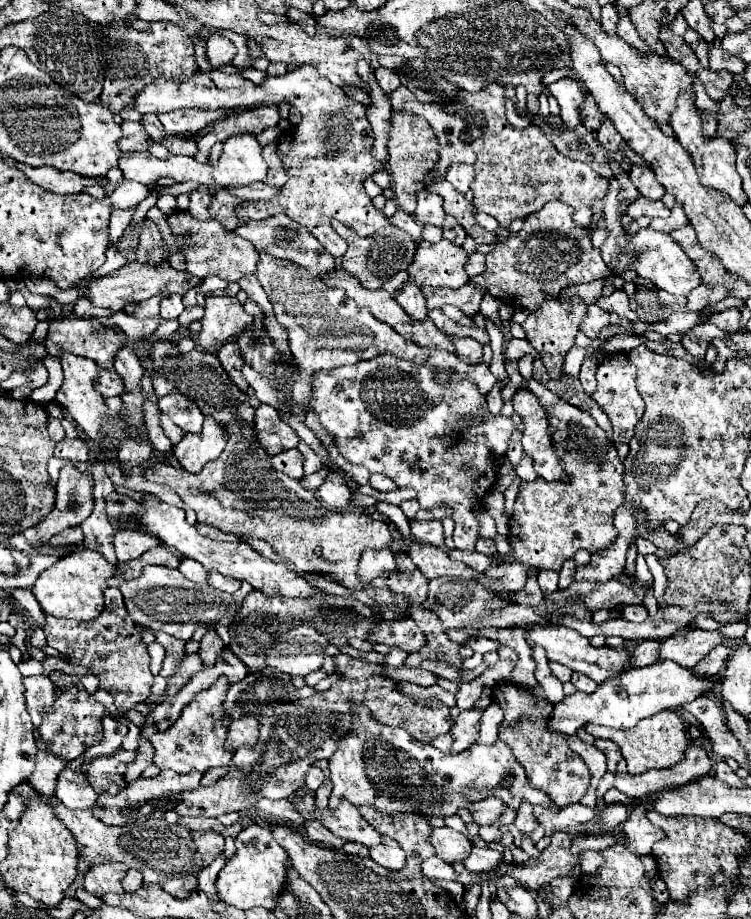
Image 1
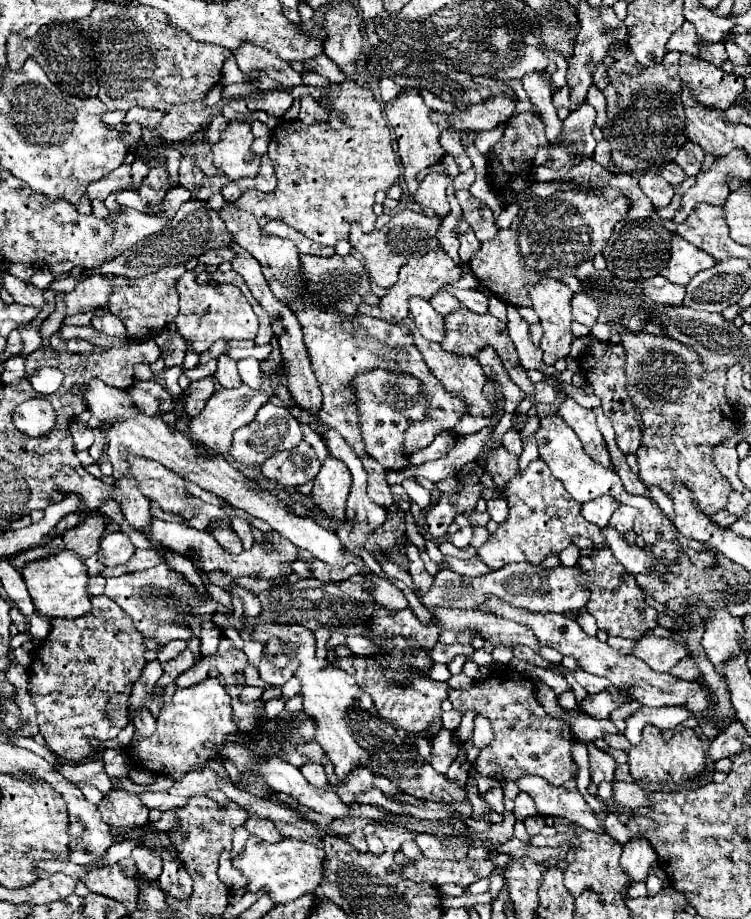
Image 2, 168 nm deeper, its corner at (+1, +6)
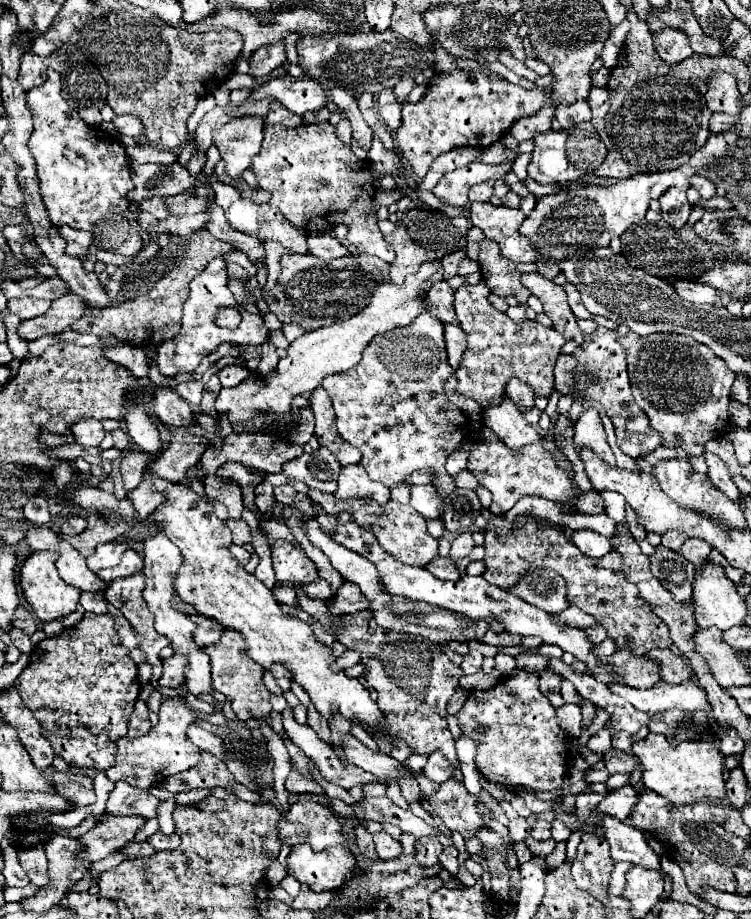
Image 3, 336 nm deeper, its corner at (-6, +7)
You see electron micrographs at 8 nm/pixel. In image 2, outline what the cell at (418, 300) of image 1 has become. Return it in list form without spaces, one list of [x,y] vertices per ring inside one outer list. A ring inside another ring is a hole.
[[[410,297],[408,305],[420,333],[428,341],[440,343],[444,339],[444,317],[430,305],[428,299],[422,299],[422,297]]]

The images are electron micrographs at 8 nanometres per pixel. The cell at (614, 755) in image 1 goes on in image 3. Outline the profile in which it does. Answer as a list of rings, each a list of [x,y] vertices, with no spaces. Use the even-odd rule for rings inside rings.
[[[609,750],[603,754],[603,762],[609,774],[615,772],[631,772],[637,766],[637,758],[633,754],[625,754],[621,750]]]

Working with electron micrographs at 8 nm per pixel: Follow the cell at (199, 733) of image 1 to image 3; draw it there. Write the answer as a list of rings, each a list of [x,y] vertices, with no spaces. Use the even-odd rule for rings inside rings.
[[[167,698],[161,702],[161,708],[157,714],[159,714],[159,722],[157,722],[155,730],[151,728],[141,738],[133,738],[133,740],[121,738],[117,742],[117,754],[115,754],[117,762],[115,762],[115,766],[111,766],[107,770],[107,778],[111,782],[125,780],[127,784],[131,784],[135,788],[149,790],[155,782],[159,782],[167,776],[185,772],[199,760],[199,750],[185,736],[187,726],[195,724],[193,710],[181,698]]]

